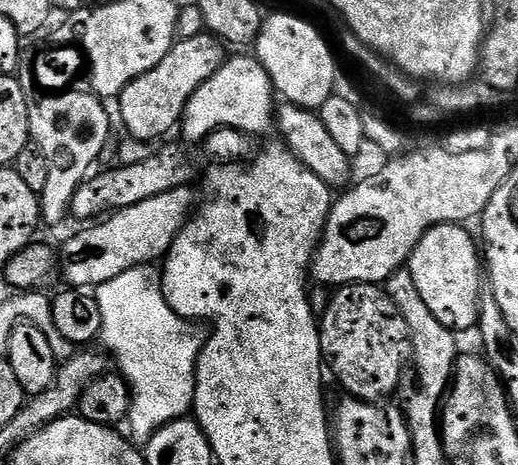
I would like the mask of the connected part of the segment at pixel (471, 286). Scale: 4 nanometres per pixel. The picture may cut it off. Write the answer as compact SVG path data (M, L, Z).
M459 223L434 225L423 236L421 243L417 243L409 262L413 283L417 283L421 299L425 299L429 311L433 311L433 315L437 315L437 319L441 319L441 323L452 331L474 330L479 320L481 253L476 238L474 241L463 229L466 228Z

